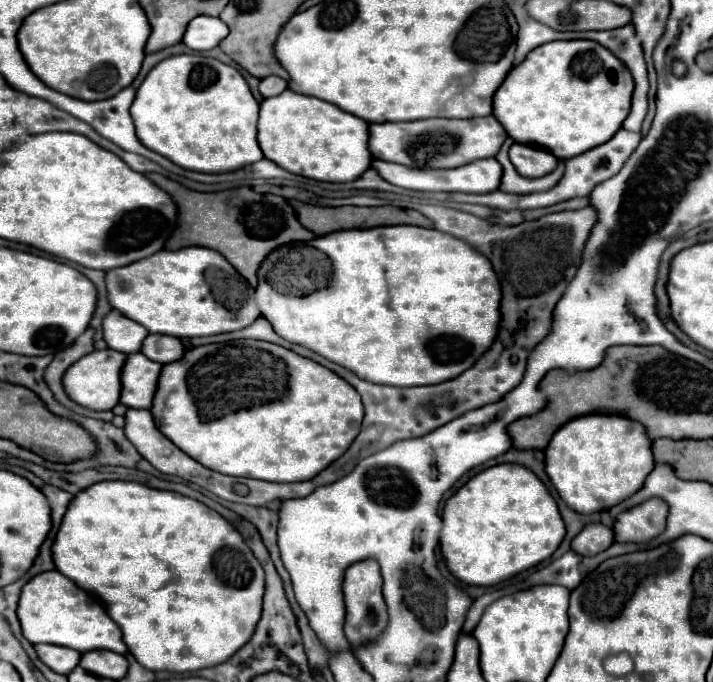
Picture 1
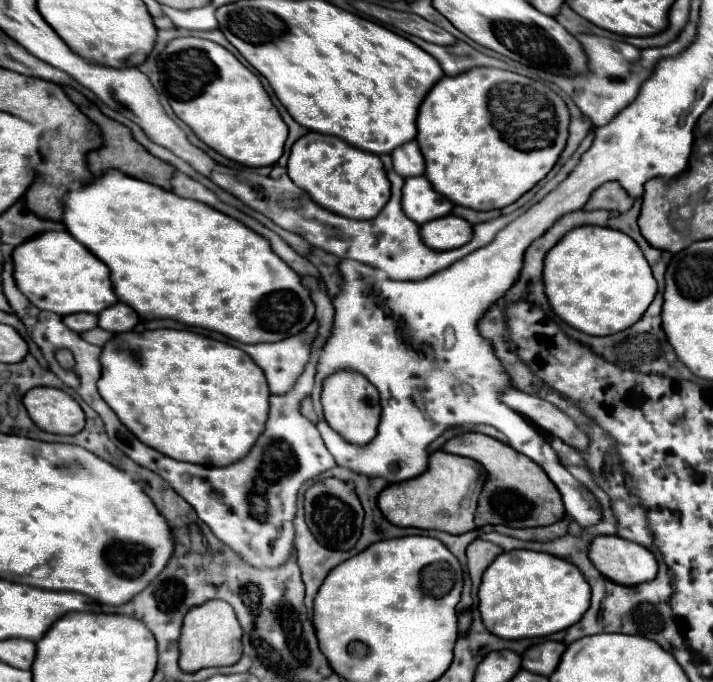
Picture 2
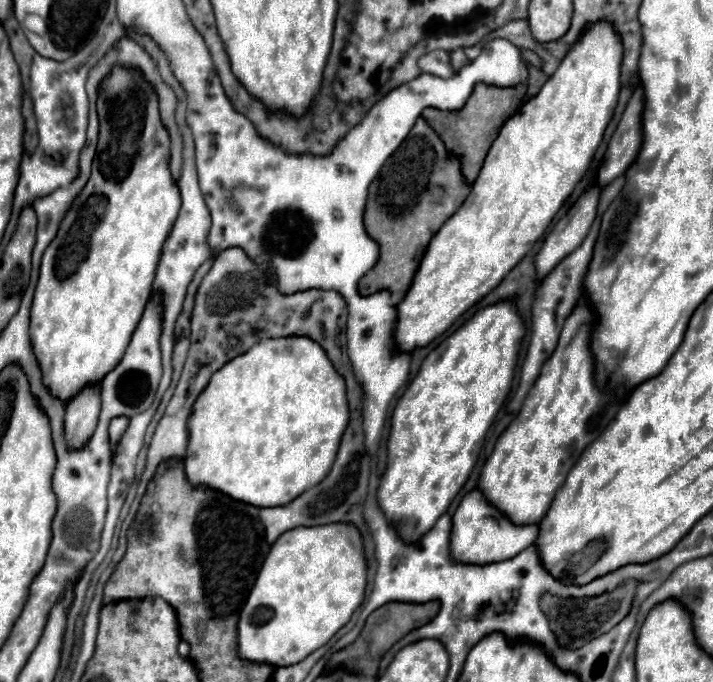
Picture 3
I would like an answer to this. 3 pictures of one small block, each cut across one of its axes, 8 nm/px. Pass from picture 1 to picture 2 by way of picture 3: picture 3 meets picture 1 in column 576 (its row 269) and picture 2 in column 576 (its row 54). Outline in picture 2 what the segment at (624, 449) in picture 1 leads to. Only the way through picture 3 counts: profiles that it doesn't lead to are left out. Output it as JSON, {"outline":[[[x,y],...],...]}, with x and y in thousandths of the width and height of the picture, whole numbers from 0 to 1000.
{"outline":[[[746,806],[704,809],[679,839],[673,856],[673,900],[679,918],[710,938],[757,935],[808,915],[827,889],[827,859],[816,839],[774,812]]]}

